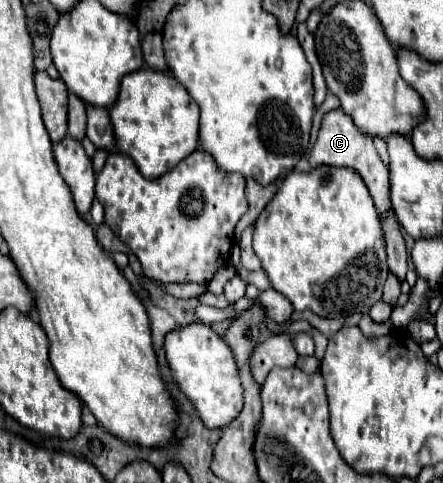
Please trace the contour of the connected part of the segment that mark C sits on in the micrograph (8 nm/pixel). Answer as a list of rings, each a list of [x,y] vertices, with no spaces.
[[[331,110],[325,114],[319,136],[317,136],[317,140],[309,152],[309,164],[311,164],[311,168],[317,168],[321,164],[337,166],[337,168],[351,168],[353,172],[357,172],[363,178],[365,186],[369,188],[371,198],[373,198],[375,208],[381,214],[381,218],[385,218],[393,210],[391,198],[389,198],[389,186],[391,186],[389,184],[389,168],[379,158],[379,154],[373,146],[373,140],[363,136],[355,128],[351,116],[347,116],[343,110]]]

